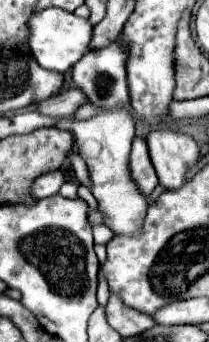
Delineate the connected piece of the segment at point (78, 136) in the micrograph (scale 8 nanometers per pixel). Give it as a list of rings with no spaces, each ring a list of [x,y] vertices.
[[[112,42],[104,50],[90,50],[80,62],[72,68],[72,80],[78,88],[84,90],[90,104],[106,108],[94,118],[84,122],[74,122],[68,128],[74,132],[78,154],[84,158],[90,178],[92,194],[98,200],[98,210],[104,216],[104,224],[112,228],[114,234],[136,234],[144,222],[148,200],[136,190],[130,170],[128,156],[130,144],[134,138],[134,116],[130,114],[130,96],[126,84],[126,52],[118,42]]]

